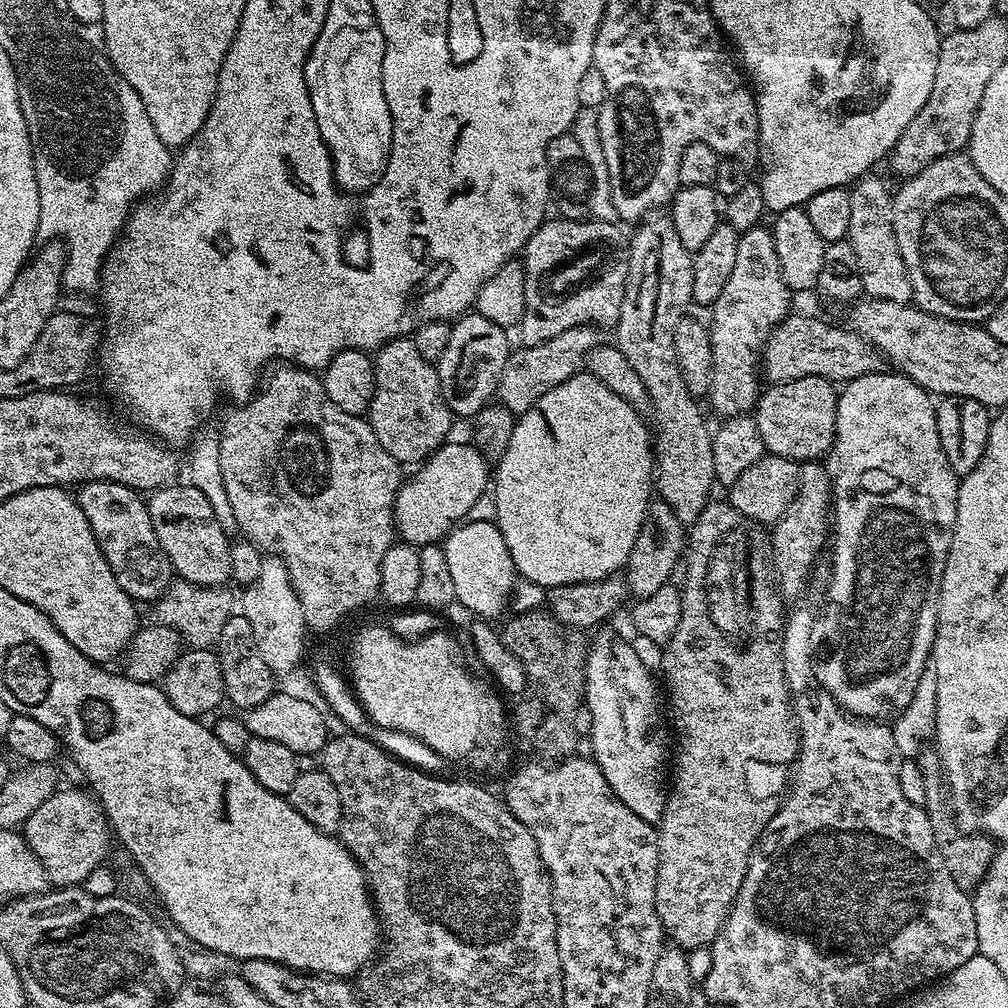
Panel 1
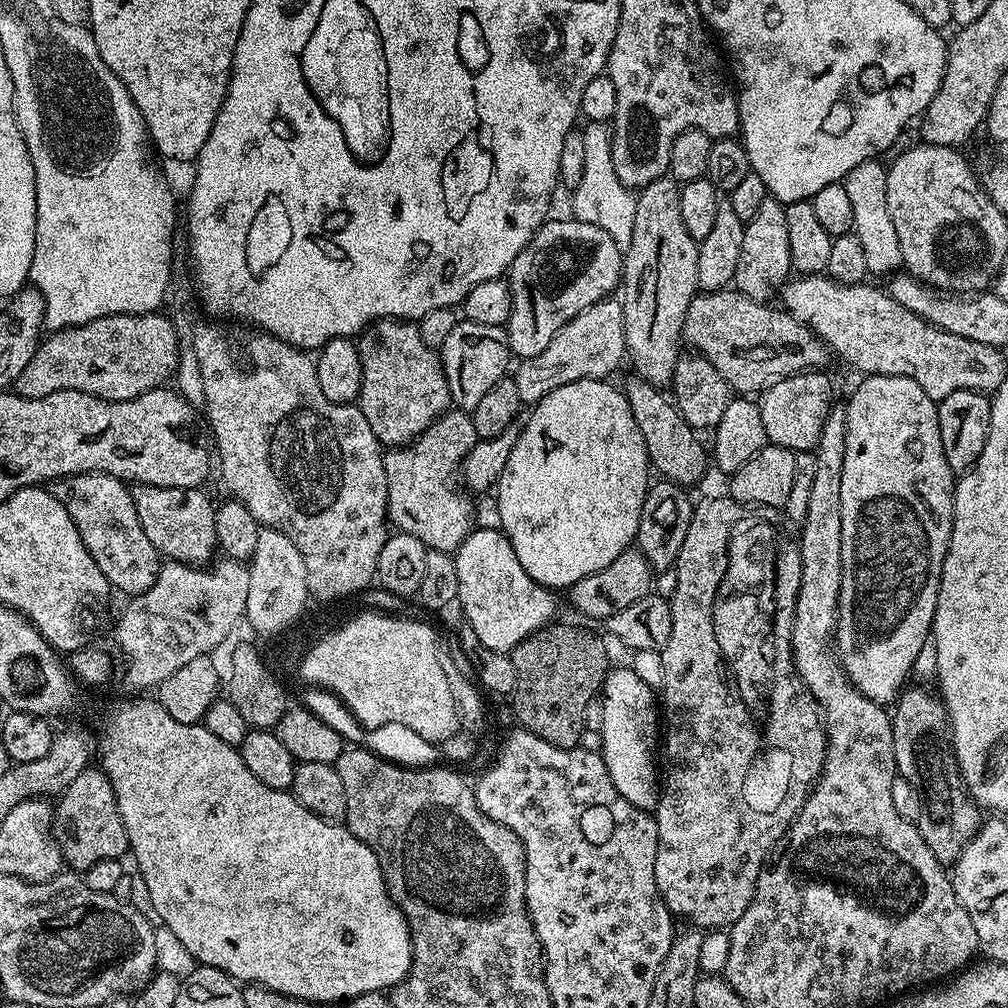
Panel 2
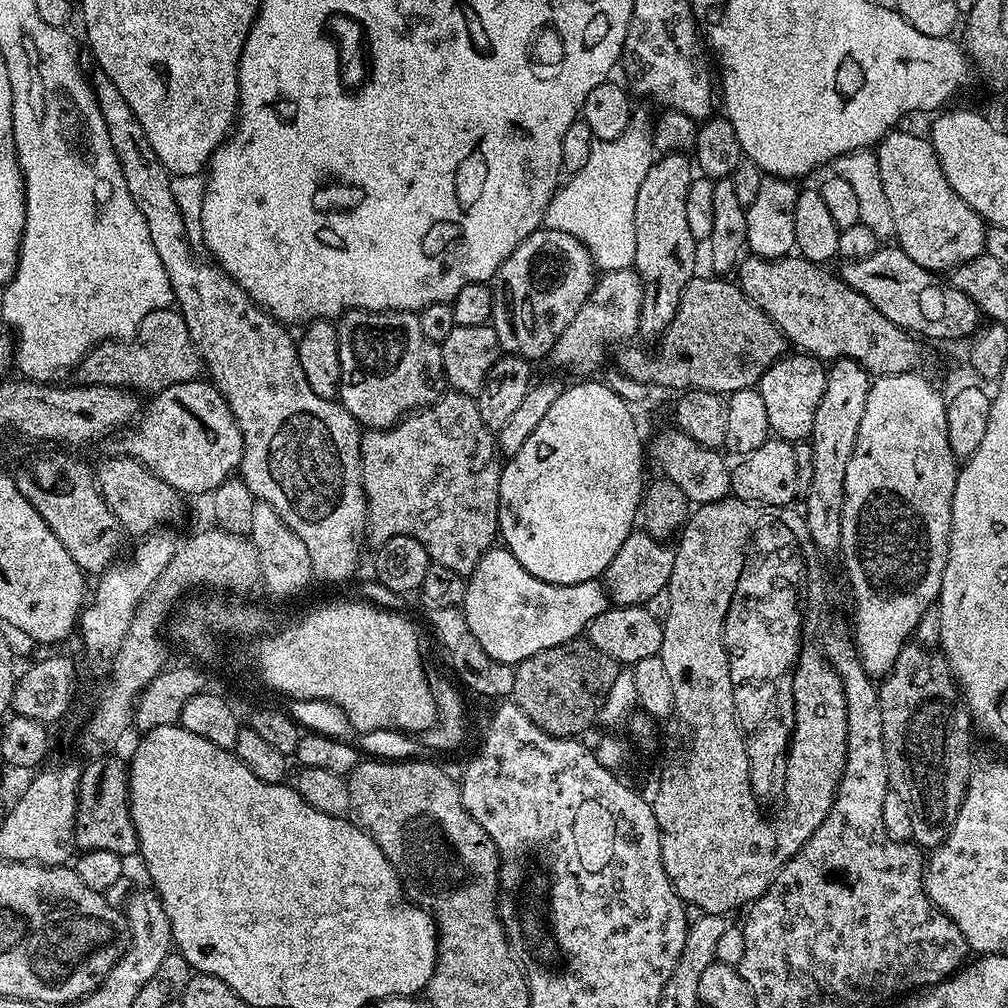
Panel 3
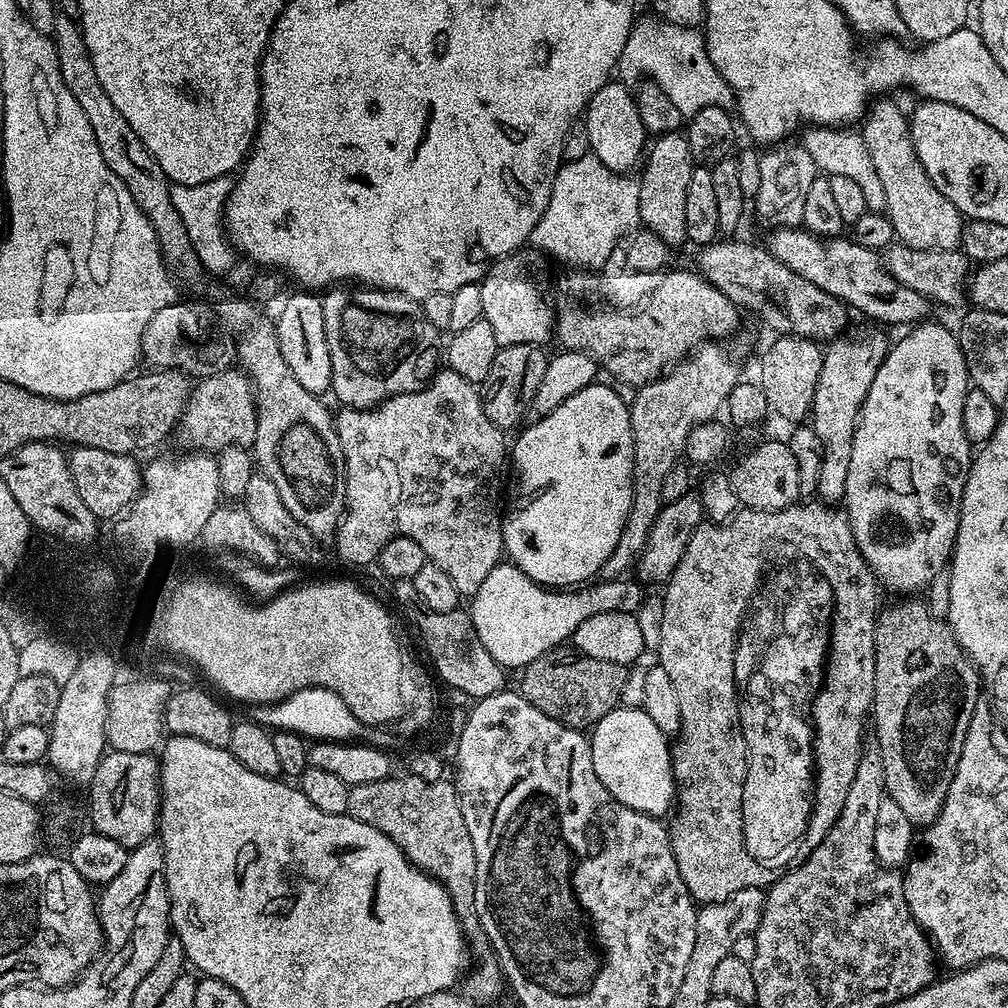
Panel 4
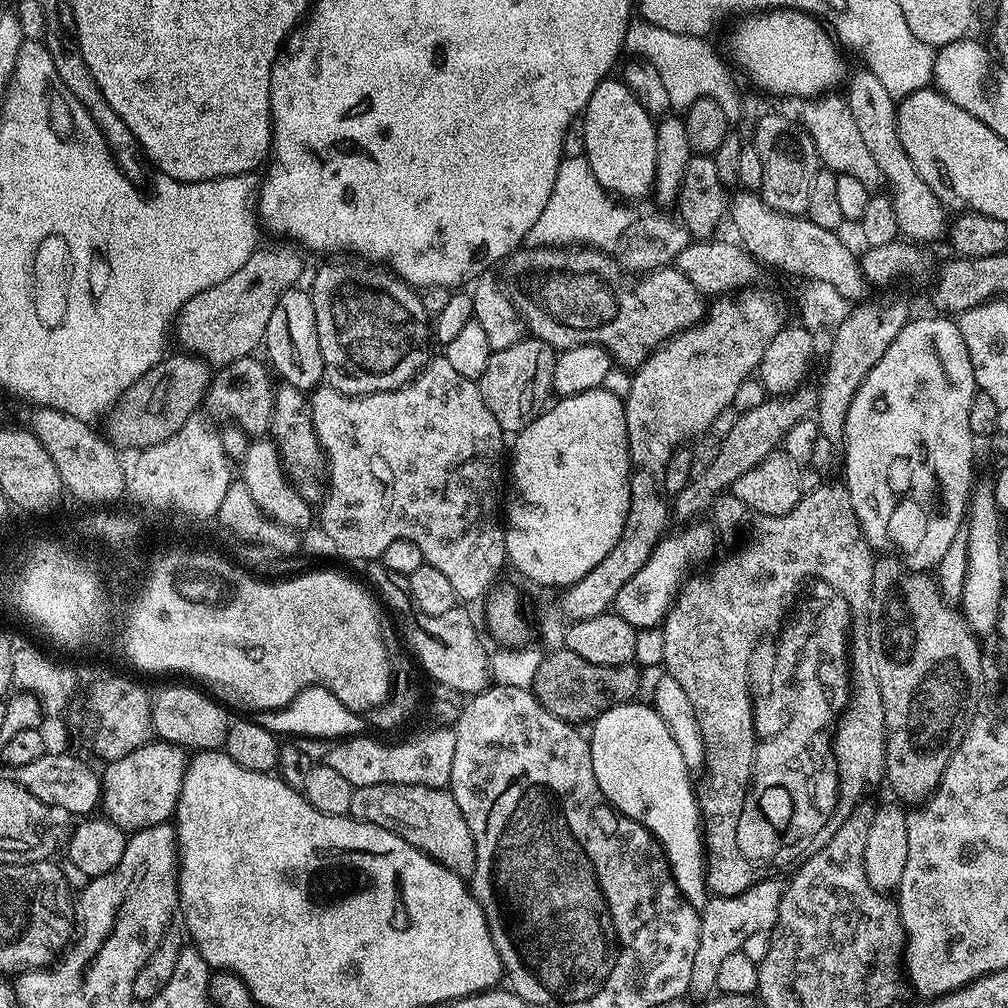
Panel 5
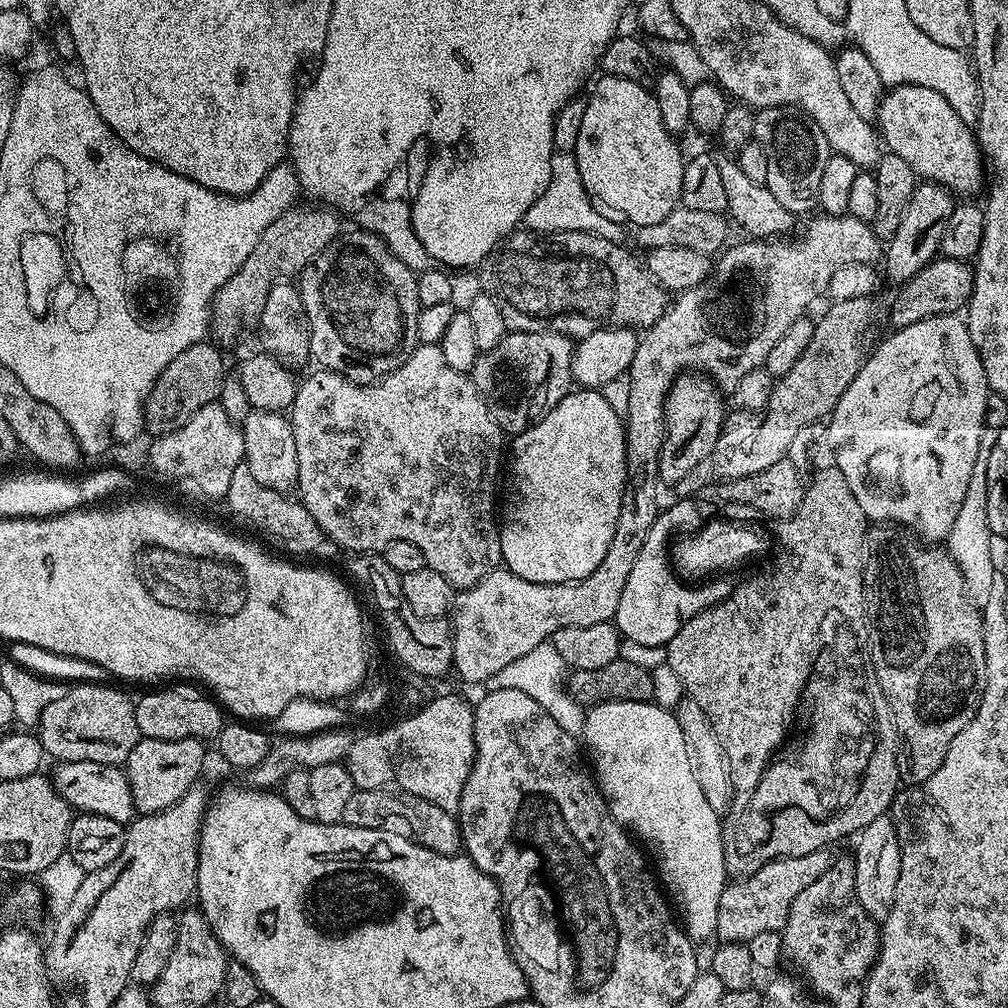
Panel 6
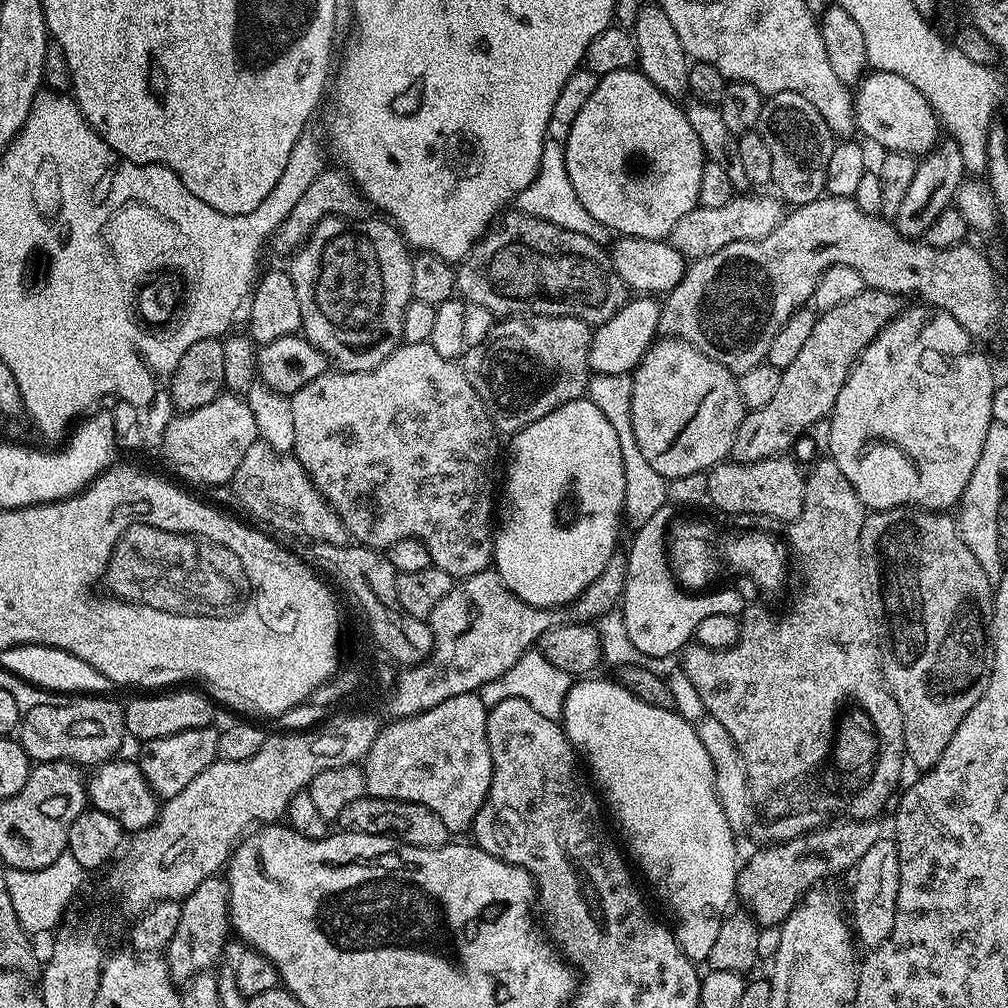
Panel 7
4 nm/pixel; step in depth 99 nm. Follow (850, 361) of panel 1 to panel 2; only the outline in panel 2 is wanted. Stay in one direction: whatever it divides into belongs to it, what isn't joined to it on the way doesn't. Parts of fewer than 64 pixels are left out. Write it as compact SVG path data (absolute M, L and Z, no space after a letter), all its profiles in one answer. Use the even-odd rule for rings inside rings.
M739 290L723 292L700 292L692 297L684 319L683 343L693 353L705 356L726 378L729 389L736 394L763 394L774 382L782 382L799 372L827 369L830 349L822 338L818 338L798 318L784 311L783 307L771 308L771 303L753 300Z

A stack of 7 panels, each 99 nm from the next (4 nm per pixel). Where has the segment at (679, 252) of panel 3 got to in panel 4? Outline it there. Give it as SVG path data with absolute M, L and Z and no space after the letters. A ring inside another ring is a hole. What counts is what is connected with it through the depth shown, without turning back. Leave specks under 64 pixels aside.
M671 132L657 136L651 141L646 152L644 173L638 176L640 185L640 224L647 231L661 236L669 246L685 243L686 237L686 185L690 183L690 174L694 167L692 151L687 135Z

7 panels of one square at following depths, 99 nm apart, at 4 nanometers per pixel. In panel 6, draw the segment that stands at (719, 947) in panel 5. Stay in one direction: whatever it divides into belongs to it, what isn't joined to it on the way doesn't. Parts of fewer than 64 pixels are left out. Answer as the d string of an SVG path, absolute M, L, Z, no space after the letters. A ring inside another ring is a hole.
M819 848L801 856L783 856L766 862L766 866L754 870L749 876L725 883L722 902L718 902L715 939L720 942L747 942L758 934L783 930L790 906L794 906L794 898L798 898L798 894L802 894L802 890L810 886L814 878L822 878L822 874L832 868L834 856L830 853L828 848Z

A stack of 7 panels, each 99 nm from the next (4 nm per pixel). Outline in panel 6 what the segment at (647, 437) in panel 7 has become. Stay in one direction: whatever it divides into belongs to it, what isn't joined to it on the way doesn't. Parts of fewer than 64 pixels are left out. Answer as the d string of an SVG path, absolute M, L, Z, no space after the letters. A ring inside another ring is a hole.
M681 374L676 377L675 384L668 391L668 398L664 402L664 415L666 427L658 462L660 483L664 486L676 486L694 466L711 457L720 432L724 429L726 400L707 375Z

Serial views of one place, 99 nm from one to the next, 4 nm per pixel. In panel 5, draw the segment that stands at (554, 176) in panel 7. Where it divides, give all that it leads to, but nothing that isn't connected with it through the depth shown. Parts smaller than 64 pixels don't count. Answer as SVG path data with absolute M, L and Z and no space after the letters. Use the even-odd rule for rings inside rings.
M564 156L554 178L554 190L550 190L550 199L547 200L542 214L538 214L534 226L530 226L524 244L530 248L591 246L605 250L615 249L616 243L626 231L626 226L630 226L634 218L634 212L623 206L628 207L604 191L583 156Z

